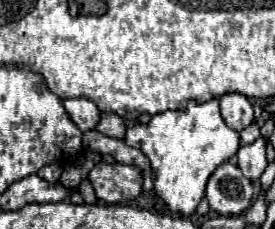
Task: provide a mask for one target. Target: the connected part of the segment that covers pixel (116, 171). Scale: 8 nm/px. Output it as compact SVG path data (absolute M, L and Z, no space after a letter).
M101 161L88 173L88 181L96 191L96 197L104 203L132 201L142 193L140 171L132 165L111 165Z

